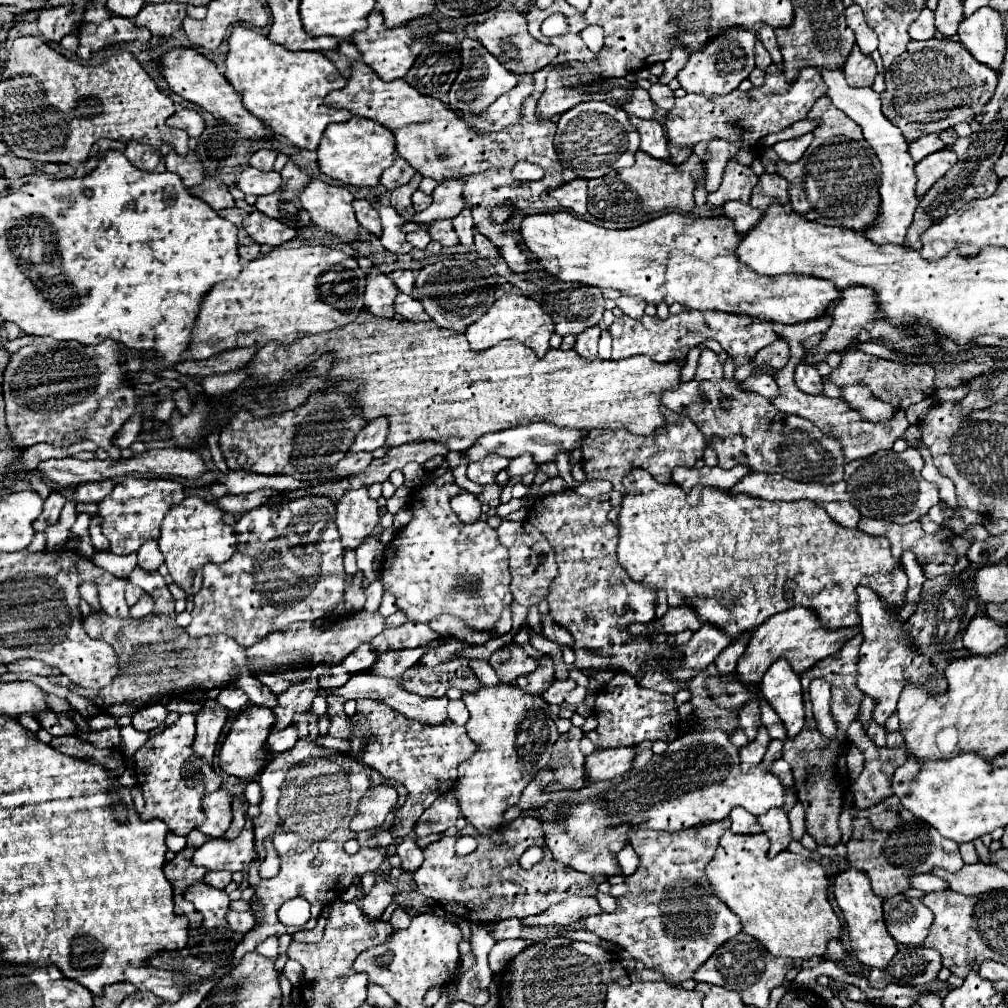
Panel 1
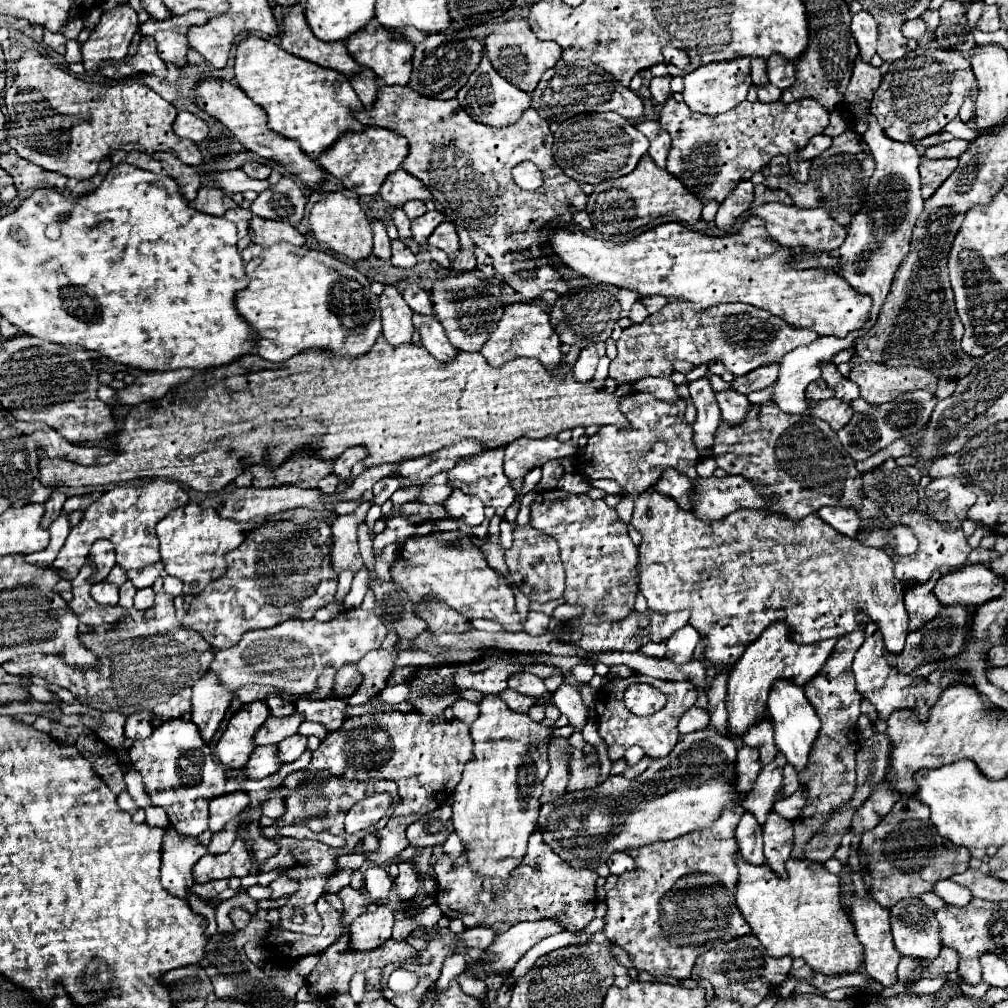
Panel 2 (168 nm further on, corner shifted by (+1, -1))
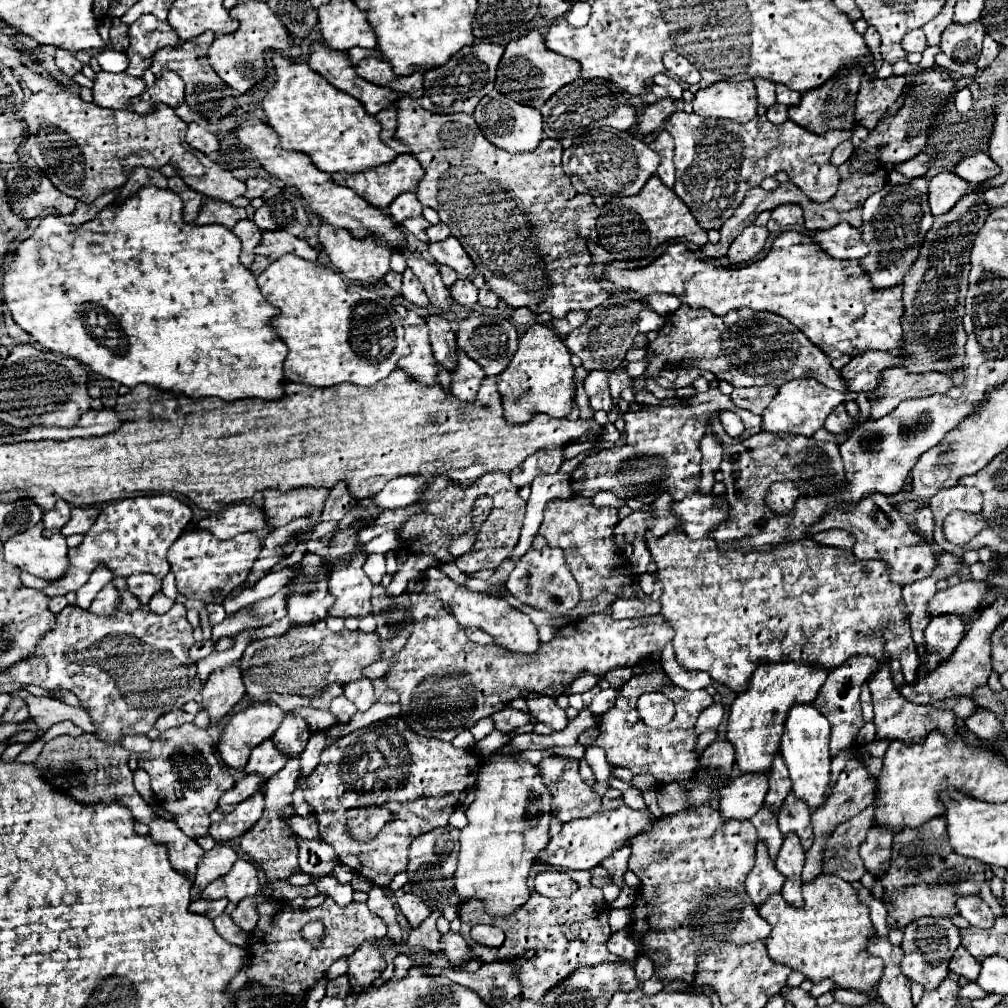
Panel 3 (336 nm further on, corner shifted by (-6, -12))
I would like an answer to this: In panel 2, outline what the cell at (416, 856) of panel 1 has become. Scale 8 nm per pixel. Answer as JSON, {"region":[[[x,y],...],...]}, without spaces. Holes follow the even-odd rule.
{"region":[[[399,862],[399,876],[395,878],[395,892],[401,900],[413,900],[419,892],[419,880],[409,862]]]}

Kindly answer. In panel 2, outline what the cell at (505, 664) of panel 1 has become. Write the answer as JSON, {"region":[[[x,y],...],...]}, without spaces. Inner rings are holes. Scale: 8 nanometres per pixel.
{"region":[[[515,674],[513,678],[509,678],[509,688],[523,692],[523,696],[533,696],[535,700],[545,700],[549,696],[545,682],[533,674]]]}

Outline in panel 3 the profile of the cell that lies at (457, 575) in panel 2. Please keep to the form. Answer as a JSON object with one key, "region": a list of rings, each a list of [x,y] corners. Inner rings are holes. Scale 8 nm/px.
{"region":[[[426,569],[424,571],[424,589],[422,593],[426,595],[436,595],[446,609],[456,617],[456,621],[462,627],[478,627],[490,633],[496,639],[496,645],[504,649],[512,649],[516,653],[534,653],[540,647],[538,641],[538,631],[536,625],[530,621],[530,617],[512,605],[508,605],[502,597],[494,595],[484,595],[478,591],[470,591],[464,585],[452,581],[448,575],[444,575],[440,569]]]}

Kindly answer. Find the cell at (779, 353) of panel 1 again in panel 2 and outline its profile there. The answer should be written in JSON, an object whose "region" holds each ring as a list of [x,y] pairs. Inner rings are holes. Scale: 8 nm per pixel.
{"region":[[[771,364],[771,366],[765,366],[765,368],[757,368],[745,376],[739,376],[731,382],[731,388],[739,394],[749,394],[749,392],[757,392],[757,390],[763,390],[767,386],[771,386],[775,380],[777,380],[777,372],[779,372],[779,366],[777,364]]]}

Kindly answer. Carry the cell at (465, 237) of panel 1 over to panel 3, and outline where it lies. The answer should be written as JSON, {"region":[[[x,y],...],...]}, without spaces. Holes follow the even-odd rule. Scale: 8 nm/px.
{"region":[[[458,279],[450,287],[450,295],[456,299],[456,303],[472,307],[478,301],[478,287],[470,279]]]}

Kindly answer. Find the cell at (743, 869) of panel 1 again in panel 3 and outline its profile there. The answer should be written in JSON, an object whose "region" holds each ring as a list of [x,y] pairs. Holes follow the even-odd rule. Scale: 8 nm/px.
{"region":[[[818,875],[802,885],[802,897],[804,907],[786,903],[780,893],[768,895],[768,899],[758,907],[758,915],[772,927],[770,937],[764,941],[770,959],[800,971],[814,983],[832,979],[836,987],[842,989],[872,991],[880,981],[884,967],[878,957],[868,955],[866,951],[874,927],[868,917],[868,907],[864,907],[856,897],[856,889],[836,875]]]}

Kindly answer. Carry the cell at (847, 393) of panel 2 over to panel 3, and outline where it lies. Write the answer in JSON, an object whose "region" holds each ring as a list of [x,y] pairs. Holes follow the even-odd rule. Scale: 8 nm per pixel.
{"region":[[[682,305],[666,319],[666,325],[658,331],[658,337],[648,343],[644,363],[646,371],[632,381],[632,389],[646,389],[646,381],[658,381],[666,367],[696,367],[712,371],[716,379],[726,379],[734,387],[780,387],[784,381],[792,381],[798,375],[812,375],[822,385],[850,395],[846,381],[832,369],[830,357],[802,335],[790,321],[772,313],[754,313],[752,309],[732,309],[724,317],[716,317],[704,309],[690,309]]]}

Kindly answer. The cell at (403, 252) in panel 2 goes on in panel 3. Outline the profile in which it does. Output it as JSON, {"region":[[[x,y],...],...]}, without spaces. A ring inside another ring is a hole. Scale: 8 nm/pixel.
{"region":[[[406,267],[404,273],[402,273],[402,295],[410,303],[416,303],[416,305],[426,305],[428,303],[428,297],[424,293],[424,287],[420,285],[418,277],[412,273],[410,267]]]}

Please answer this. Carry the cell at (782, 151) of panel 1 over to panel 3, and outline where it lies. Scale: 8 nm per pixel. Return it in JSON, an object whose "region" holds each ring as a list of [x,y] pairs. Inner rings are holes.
{"region":[[[850,141],[840,143],[840,145],[832,151],[832,159],[830,159],[830,163],[832,163],[832,165],[842,165],[846,159],[850,159],[852,151],[854,151],[854,147],[852,147]]]}

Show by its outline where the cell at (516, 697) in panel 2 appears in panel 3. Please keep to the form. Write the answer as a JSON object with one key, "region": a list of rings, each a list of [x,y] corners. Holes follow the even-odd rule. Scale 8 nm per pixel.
{"region":[[[506,707],[506,709],[498,711],[498,713],[494,713],[492,719],[494,719],[496,729],[502,731],[502,733],[512,733],[514,729],[518,729],[518,727],[530,723],[530,715],[528,715],[526,711],[510,709],[510,707]]]}

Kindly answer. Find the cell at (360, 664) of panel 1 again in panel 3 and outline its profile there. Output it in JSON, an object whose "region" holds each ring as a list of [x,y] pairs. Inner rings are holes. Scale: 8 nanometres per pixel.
{"region":[[[340,695],[340,697],[332,699],[330,711],[336,715],[336,721],[338,721],[338,723],[348,723],[358,709],[356,709],[356,705],[352,705],[348,699],[344,699],[344,695]]]}

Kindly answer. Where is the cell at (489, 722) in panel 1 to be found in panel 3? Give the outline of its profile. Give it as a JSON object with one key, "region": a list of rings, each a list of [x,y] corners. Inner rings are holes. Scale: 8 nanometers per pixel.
{"region":[[[520,751],[514,753],[494,753],[480,769],[474,803],[466,809],[468,825],[460,831],[460,853],[458,853],[458,869],[454,875],[454,885],[460,899],[476,897],[484,903],[490,915],[506,915],[516,911],[524,901],[528,901],[528,873],[536,863],[538,853],[548,845],[550,835],[550,819],[552,819],[552,793],[546,787],[540,769],[526,761]]]}

